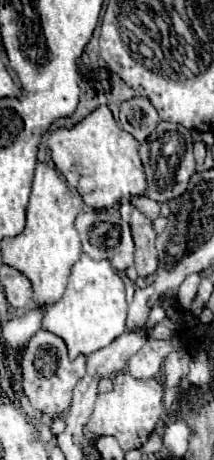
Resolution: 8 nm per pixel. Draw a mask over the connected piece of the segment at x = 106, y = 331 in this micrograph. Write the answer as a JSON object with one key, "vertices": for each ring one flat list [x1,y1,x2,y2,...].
{"vertices":[[82,253,80,261,72,269,64,295,60,301,48,307,42,329,62,337,68,345,70,359,76,359,76,355,90,355,120,337,126,331,126,311,128,303,124,295,124,281,120,279,118,271,110,265,110,261,94,261]]}

